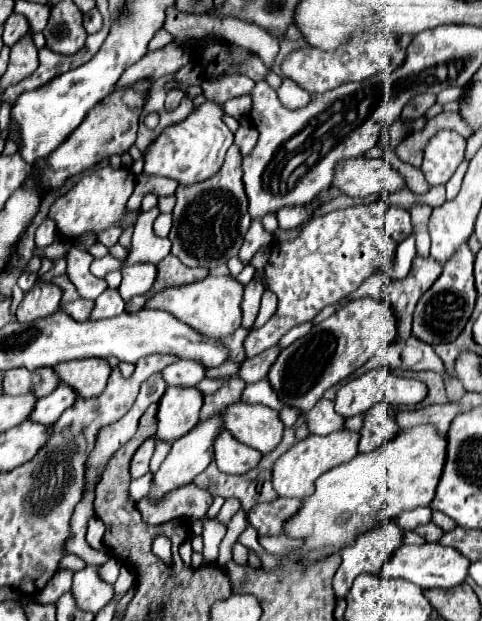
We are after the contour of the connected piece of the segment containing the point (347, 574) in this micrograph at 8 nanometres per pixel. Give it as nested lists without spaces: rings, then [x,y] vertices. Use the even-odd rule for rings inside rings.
[[[392,521],[378,529],[366,531],[364,535],[358,535],[354,545],[344,547],[340,551],[342,565],[338,567],[332,583],[336,597],[338,599],[346,597],[358,575],[362,573],[378,575],[384,559],[388,559],[388,555],[392,555],[400,545],[402,545],[402,531]]]

